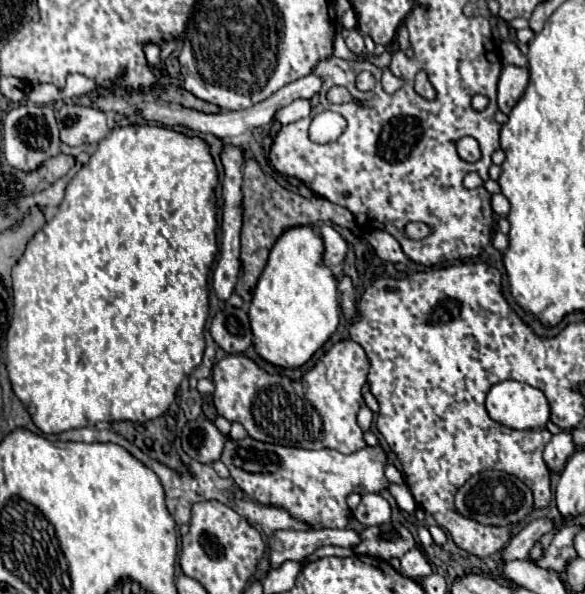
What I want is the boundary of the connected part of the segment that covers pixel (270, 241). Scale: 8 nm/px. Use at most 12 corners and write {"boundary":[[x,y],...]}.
{"boundary":[[246,161],[242,183],[242,277],[250,301],[268,251],[294,225],[332,221],[348,209],[304,199]]}

